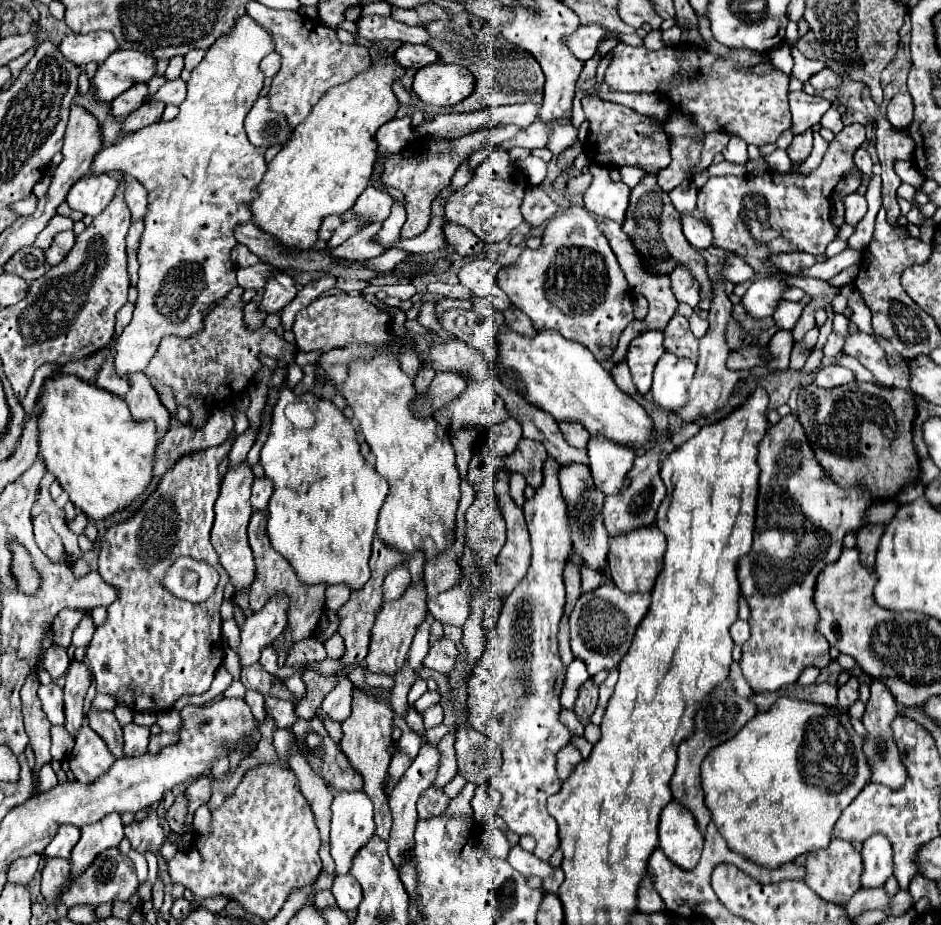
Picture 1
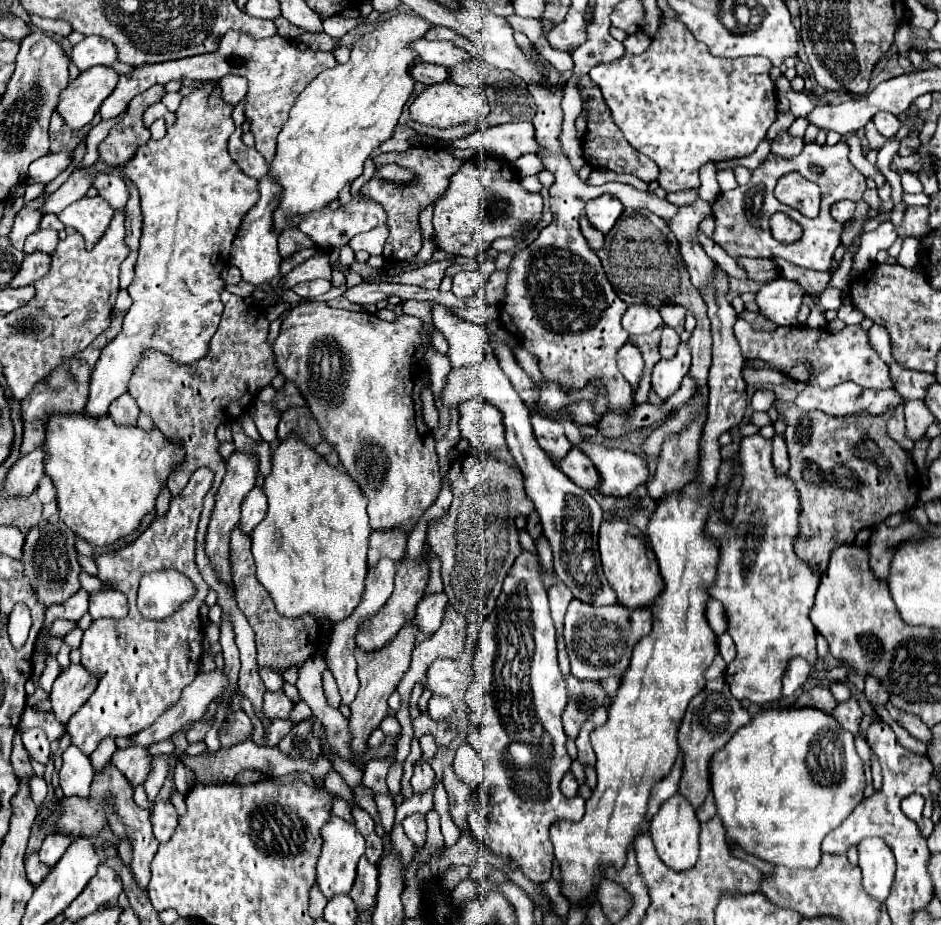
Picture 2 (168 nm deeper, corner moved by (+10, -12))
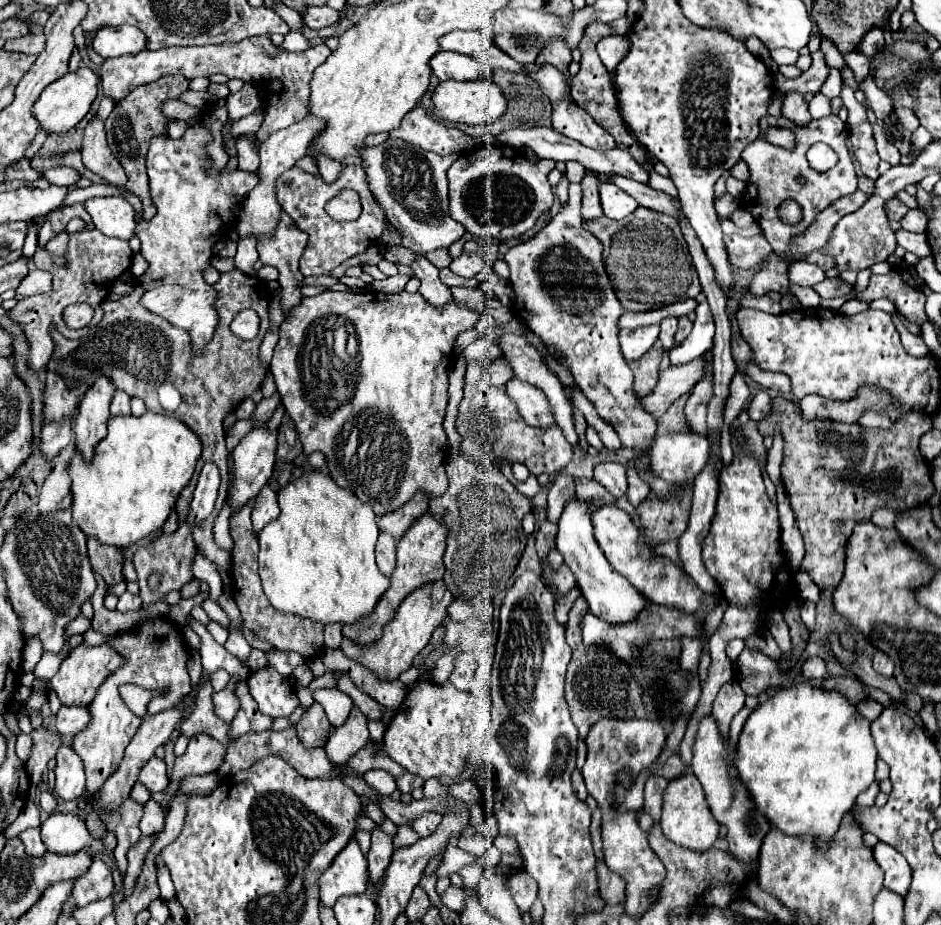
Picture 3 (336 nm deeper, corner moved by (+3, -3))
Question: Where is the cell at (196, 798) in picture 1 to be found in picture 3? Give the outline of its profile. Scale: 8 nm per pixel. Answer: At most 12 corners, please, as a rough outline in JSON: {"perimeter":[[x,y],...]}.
{"perimeter":[[149,799],[143,805],[139,829],[143,837],[165,827],[161,805]]}

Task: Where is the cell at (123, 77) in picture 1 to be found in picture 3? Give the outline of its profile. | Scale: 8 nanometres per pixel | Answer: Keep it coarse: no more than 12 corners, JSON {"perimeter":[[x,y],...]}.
{"perimeter":[[89,67],[49,83],[33,103],[47,133],[75,127],[95,101]]}

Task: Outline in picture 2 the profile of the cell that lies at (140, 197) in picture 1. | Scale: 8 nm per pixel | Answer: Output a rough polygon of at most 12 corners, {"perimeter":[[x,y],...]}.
{"perimeter":[[114,172],[94,180],[98,194],[118,212],[128,202],[128,186]]}

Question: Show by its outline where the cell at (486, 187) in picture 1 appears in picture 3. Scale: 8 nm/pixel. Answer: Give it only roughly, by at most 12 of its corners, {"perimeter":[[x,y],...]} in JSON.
{"perimeter":[[483,147],[447,171],[451,215],[515,239],[551,209],[553,161]]}

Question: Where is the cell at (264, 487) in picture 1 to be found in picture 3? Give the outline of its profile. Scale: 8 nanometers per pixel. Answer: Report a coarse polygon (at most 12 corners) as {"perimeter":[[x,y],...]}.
{"perimeter":[[265,485],[255,497],[251,513],[253,529],[259,533],[277,519],[277,491]]}

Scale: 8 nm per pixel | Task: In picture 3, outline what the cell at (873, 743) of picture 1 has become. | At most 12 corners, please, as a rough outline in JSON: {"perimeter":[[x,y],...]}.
{"perimeter":[[877,651],[873,669],[885,677],[893,677],[893,661]]}

